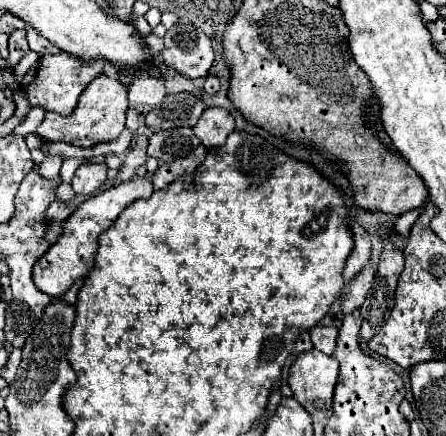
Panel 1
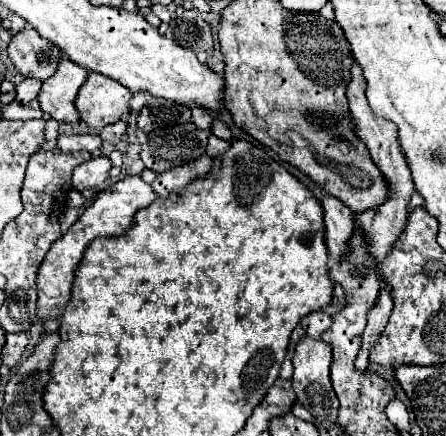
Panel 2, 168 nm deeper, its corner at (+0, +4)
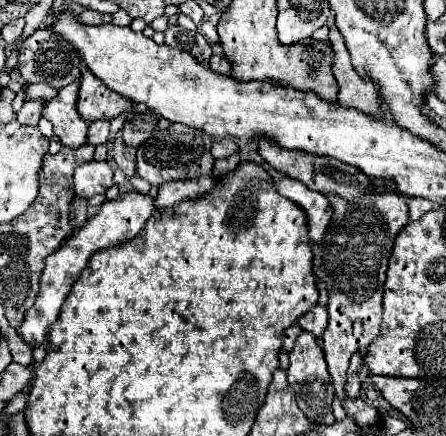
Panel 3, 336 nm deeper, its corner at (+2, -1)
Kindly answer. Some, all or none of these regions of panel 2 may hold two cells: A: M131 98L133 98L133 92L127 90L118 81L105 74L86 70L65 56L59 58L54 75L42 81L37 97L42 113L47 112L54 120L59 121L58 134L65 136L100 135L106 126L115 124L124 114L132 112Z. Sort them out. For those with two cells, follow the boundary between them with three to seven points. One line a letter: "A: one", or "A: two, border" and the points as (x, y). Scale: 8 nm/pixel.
A: two, border (89, 71), (74, 100), (75, 107), (79, 113), (78, 119), (73, 122), (59, 123)

